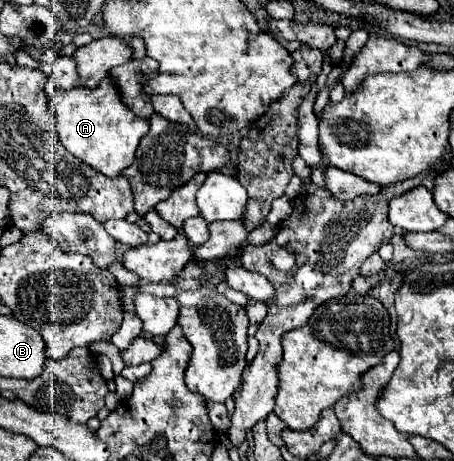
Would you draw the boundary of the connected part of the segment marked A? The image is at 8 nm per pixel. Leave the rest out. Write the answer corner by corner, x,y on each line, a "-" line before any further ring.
112,77
102,79
96,89
74,87
72,91
54,91
50,109
56,117
56,131
62,145
74,157
88,163
106,177
118,177
122,169
132,165
138,143
150,129
148,119
136,117
124,105
120,91
116,91
116,83
112,83

